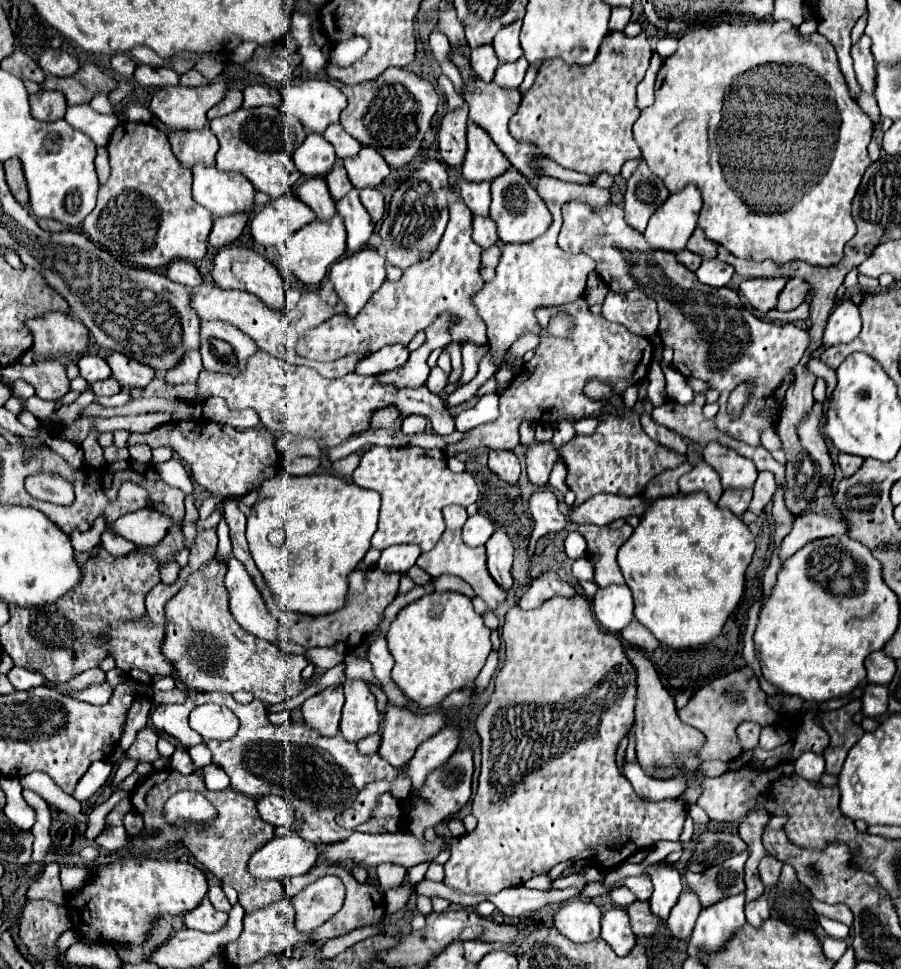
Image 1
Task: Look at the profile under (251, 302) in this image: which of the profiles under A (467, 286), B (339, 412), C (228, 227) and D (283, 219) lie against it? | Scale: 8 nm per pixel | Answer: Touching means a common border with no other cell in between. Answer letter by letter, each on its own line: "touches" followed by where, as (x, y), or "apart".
A: touches (320, 323)
B: touches (275, 356)
C: apart
D: apart

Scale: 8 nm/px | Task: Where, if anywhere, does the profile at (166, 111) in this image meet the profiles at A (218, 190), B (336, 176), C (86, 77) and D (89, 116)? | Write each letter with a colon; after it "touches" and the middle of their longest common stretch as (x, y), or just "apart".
A: apart
B: apart
C: apart
D: apart

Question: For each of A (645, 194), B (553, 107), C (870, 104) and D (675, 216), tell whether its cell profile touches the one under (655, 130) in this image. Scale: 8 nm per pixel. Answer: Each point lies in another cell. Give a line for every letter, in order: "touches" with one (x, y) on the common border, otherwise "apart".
A: touches (656, 175)
B: touches (634, 138)
C: touches (865, 113)
D: touches (700, 195)

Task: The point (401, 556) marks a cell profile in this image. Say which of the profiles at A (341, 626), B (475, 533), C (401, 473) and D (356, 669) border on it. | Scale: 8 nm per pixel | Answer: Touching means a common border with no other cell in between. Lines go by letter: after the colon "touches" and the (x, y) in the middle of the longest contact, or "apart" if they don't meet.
A: touches (387, 571)
B: apart
C: touches (405, 544)
D: apart

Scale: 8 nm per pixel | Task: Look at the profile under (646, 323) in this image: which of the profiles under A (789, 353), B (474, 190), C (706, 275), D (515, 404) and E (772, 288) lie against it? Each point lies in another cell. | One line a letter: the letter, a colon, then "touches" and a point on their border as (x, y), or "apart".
A: touches (646, 295)
B: apart
C: apart
D: touches (624, 327)
E: apart

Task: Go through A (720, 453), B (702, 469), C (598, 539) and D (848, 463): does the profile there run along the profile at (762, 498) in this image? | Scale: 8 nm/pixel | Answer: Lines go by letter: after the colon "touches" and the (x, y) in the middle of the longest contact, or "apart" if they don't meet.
A: touches (756, 479)
B: apart
C: apart
D: apart

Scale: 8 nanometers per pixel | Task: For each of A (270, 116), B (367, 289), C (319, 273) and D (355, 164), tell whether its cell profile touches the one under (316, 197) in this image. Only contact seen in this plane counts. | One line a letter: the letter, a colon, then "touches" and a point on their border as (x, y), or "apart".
A: touches (297, 185)
B: apart
C: touches (326, 218)
D: apart

